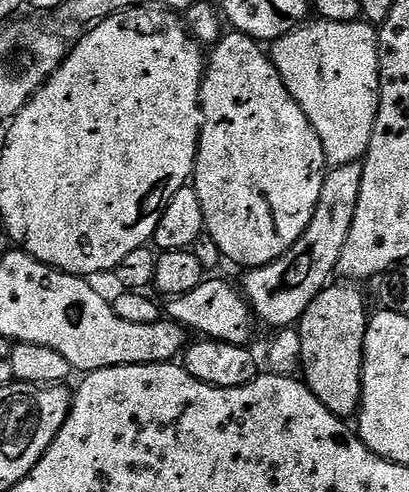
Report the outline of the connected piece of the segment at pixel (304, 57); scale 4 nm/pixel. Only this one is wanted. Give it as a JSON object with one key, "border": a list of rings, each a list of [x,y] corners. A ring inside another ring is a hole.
{"border":[[[317,19],[306,21],[294,31],[288,31],[283,37],[272,40],[271,58],[275,69],[283,85],[287,85],[287,93],[295,97],[307,121],[311,121],[315,133],[319,133],[325,162],[330,168],[364,160],[367,149],[371,145],[371,133],[375,129],[375,117],[381,96],[377,33],[378,28],[364,21],[344,23]]]}

